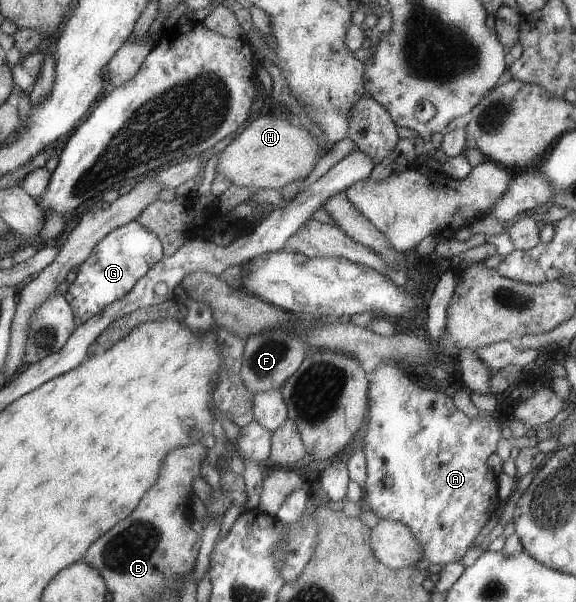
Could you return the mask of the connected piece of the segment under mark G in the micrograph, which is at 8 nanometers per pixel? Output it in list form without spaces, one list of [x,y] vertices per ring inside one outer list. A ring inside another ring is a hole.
[[[136,220],[131,221],[125,226],[116,228],[103,240],[100,240],[94,247],[94,250],[92,250],[90,256],[78,266],[76,278],[74,282],[70,284],[70,288],[68,288],[68,292],[65,295],[67,301],[71,304],[71,308],[75,312],[76,326],[87,323],[88,320],[92,319],[92,316],[100,315],[112,304],[118,303],[124,296],[130,295],[135,285],[139,283],[156,264],[159,264],[160,260],[164,259],[162,244],[163,242],[158,240],[150,229],[147,229],[146,226]]]

